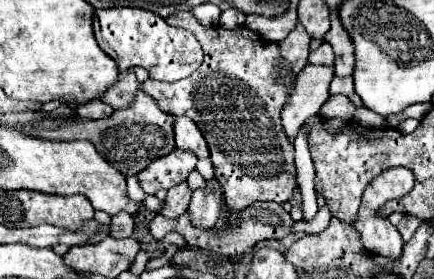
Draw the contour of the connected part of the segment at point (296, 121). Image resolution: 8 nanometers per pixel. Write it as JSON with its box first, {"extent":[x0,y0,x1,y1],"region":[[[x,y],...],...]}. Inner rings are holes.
{"extent":[281,65,333,141],"region":[[[307,65],[295,83],[285,109],[281,111],[281,125],[289,141],[297,137],[299,127],[313,115],[319,113],[323,103],[329,99],[329,83],[333,79],[333,67]]]}

